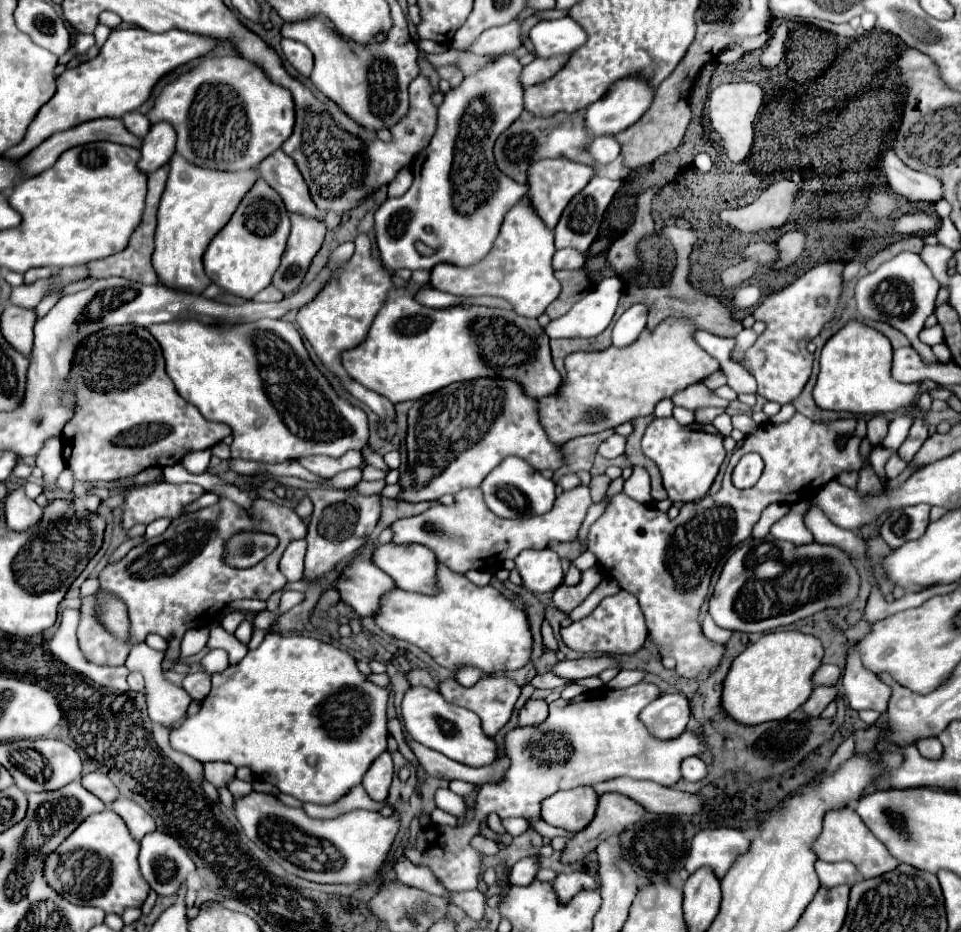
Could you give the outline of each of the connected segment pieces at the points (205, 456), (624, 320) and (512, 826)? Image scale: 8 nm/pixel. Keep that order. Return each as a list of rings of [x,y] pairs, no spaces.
[[[194,451],[194,453],[188,453],[184,459],[182,459],[182,465],[190,471],[190,473],[204,473],[208,463],[210,463],[210,457],[212,453],[210,451]]]
[[[644,303],[630,305],[614,325],[612,345],[626,347],[626,345],[634,343],[638,339],[638,335],[642,333],[642,329],[646,327],[646,315],[648,315],[648,305],[644,305]]]
[[[510,817],[510,819],[504,819],[502,823],[504,823],[506,831],[508,831],[512,837],[518,837],[518,835],[526,833],[526,831],[528,831],[528,827],[530,827],[526,819],[514,819],[514,817]]]

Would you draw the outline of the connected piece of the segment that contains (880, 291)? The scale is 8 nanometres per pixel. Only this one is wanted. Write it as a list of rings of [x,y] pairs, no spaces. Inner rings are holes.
[[[900,253],[894,259],[880,265],[874,273],[868,273],[856,283],[856,305],[864,319],[882,321],[890,327],[902,331],[910,343],[916,347],[920,343],[918,333],[922,331],[926,319],[934,313],[934,303],[938,297],[940,283],[926,267],[926,263],[916,253]]]

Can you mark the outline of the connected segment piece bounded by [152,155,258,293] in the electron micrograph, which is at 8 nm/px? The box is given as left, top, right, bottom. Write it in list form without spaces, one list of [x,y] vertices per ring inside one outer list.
[[[178,155],[170,159],[170,175],[158,209],[156,249],[152,255],[162,285],[182,287],[194,293],[200,293],[210,285],[202,267],[202,255],[208,241],[230,221],[242,195],[252,189],[254,181],[258,181],[258,169],[250,169],[250,173],[222,173],[214,169],[198,169],[198,165],[190,165]]]

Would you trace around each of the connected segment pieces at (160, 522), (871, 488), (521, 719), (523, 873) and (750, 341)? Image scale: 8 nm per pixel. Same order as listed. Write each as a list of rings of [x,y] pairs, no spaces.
[[[156,519],[154,523],[148,525],[148,529],[146,529],[146,537],[150,537],[150,535],[152,535],[152,537],[162,535],[170,523],[172,523],[172,519]]]
[[[866,467],[866,469],[860,471],[860,481],[858,481],[858,487],[856,487],[860,493],[874,493],[874,491],[880,489],[880,485],[882,485],[882,481],[872,471],[872,467]]]
[[[528,699],[526,705],[518,711],[518,725],[538,725],[546,719],[548,715],[548,703],[542,699]]]
[[[538,855],[520,859],[520,861],[512,867],[512,871],[510,871],[510,881],[512,881],[512,885],[530,885],[530,883],[536,879],[538,869],[540,869],[540,865],[538,865]]]
[[[744,329],[738,337],[736,337],[736,347],[734,347],[734,351],[732,351],[732,355],[730,357],[742,357],[752,345],[754,345],[754,341],[756,341],[756,333],[754,333],[754,329]]]

